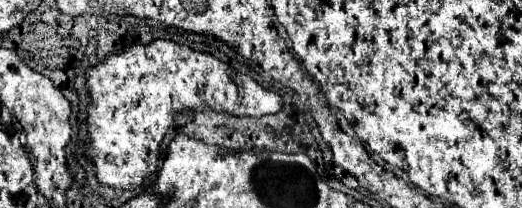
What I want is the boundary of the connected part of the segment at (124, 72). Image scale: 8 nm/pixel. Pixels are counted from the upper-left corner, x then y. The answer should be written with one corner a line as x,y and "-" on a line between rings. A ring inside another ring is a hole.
158,39
150,45
132,45
122,53
108,55
106,61
86,71
86,83
92,97
92,105
88,107
88,133
92,141
88,145
88,157
96,165
98,181
122,191
138,189
152,173
156,173
160,141
172,125
174,115
184,107
198,109
202,105
210,105
214,111
230,111
232,115
250,117
262,117
282,109
280,95
264,89
252,77
228,71
226,63
208,53
198,53
190,47
182,47
164,39

